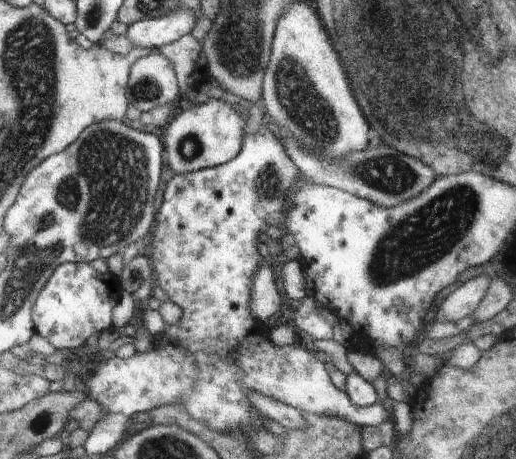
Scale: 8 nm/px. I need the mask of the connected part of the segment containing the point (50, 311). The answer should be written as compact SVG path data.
M89 263L56 266L32 310L37 333L43 338L47 337L56 349L73 351L85 344L92 334L107 330L111 326L111 306L119 302L123 291L111 275L108 274L108 277L113 281L111 286L101 280L101 273Z

